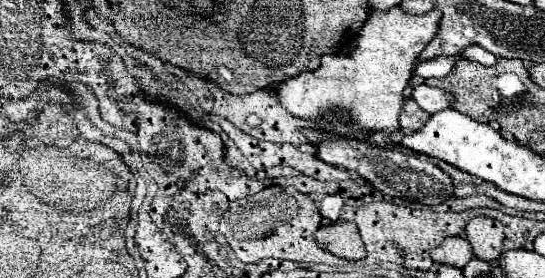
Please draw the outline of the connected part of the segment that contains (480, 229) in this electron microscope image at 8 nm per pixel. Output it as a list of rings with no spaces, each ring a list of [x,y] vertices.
[[[473,217],[465,227],[467,239],[473,245],[475,257],[493,261],[503,253],[503,225],[491,217]]]

